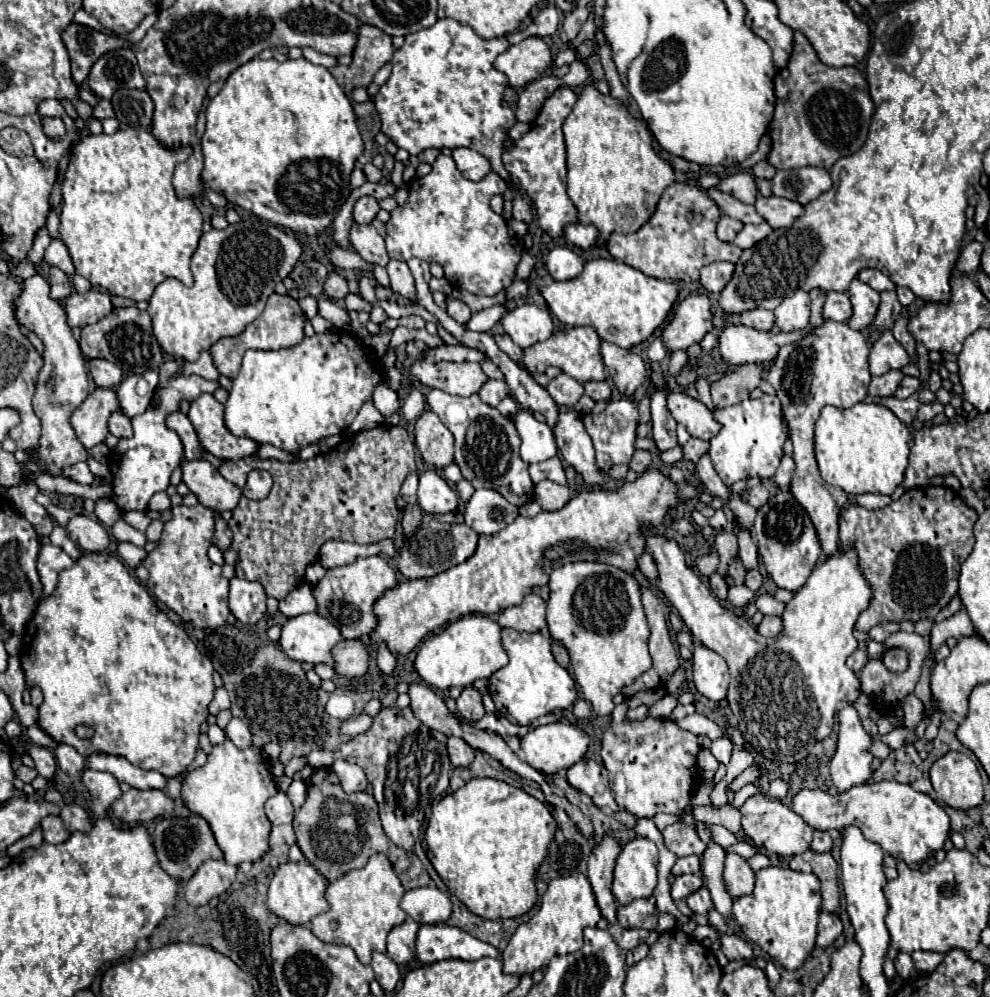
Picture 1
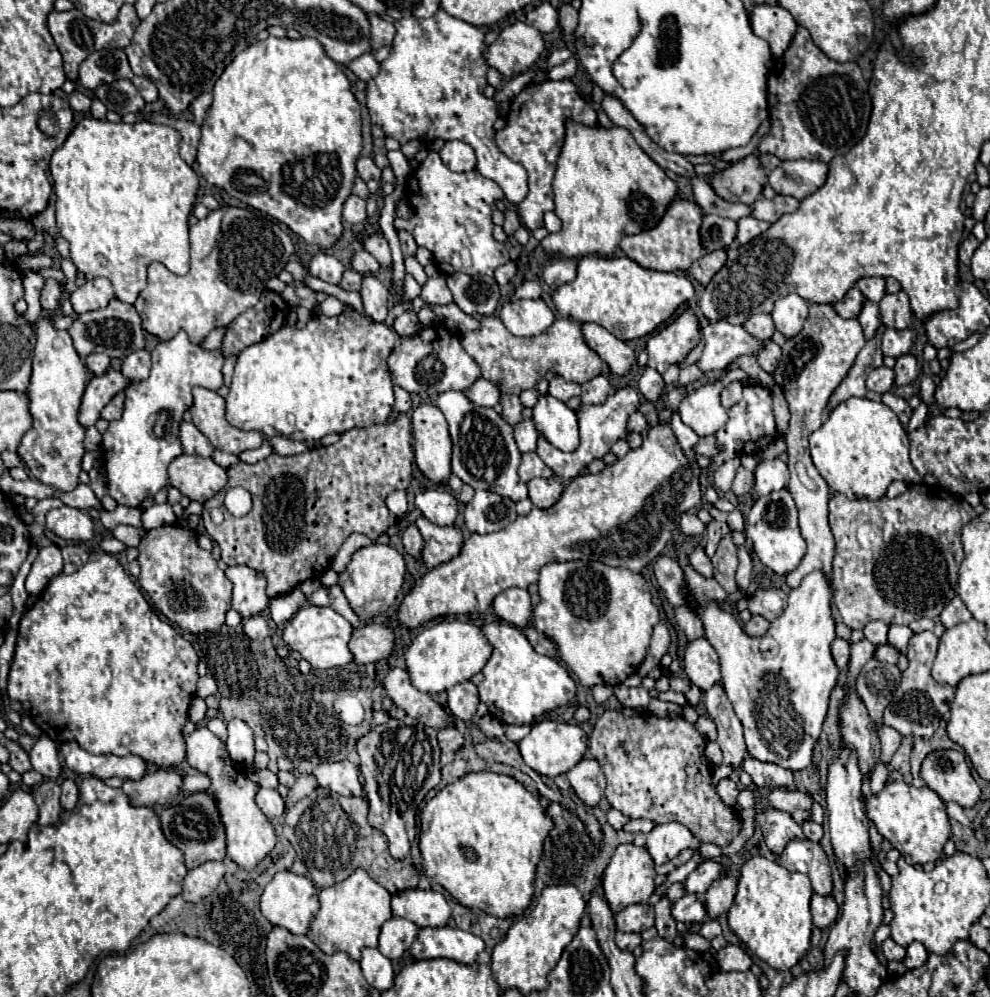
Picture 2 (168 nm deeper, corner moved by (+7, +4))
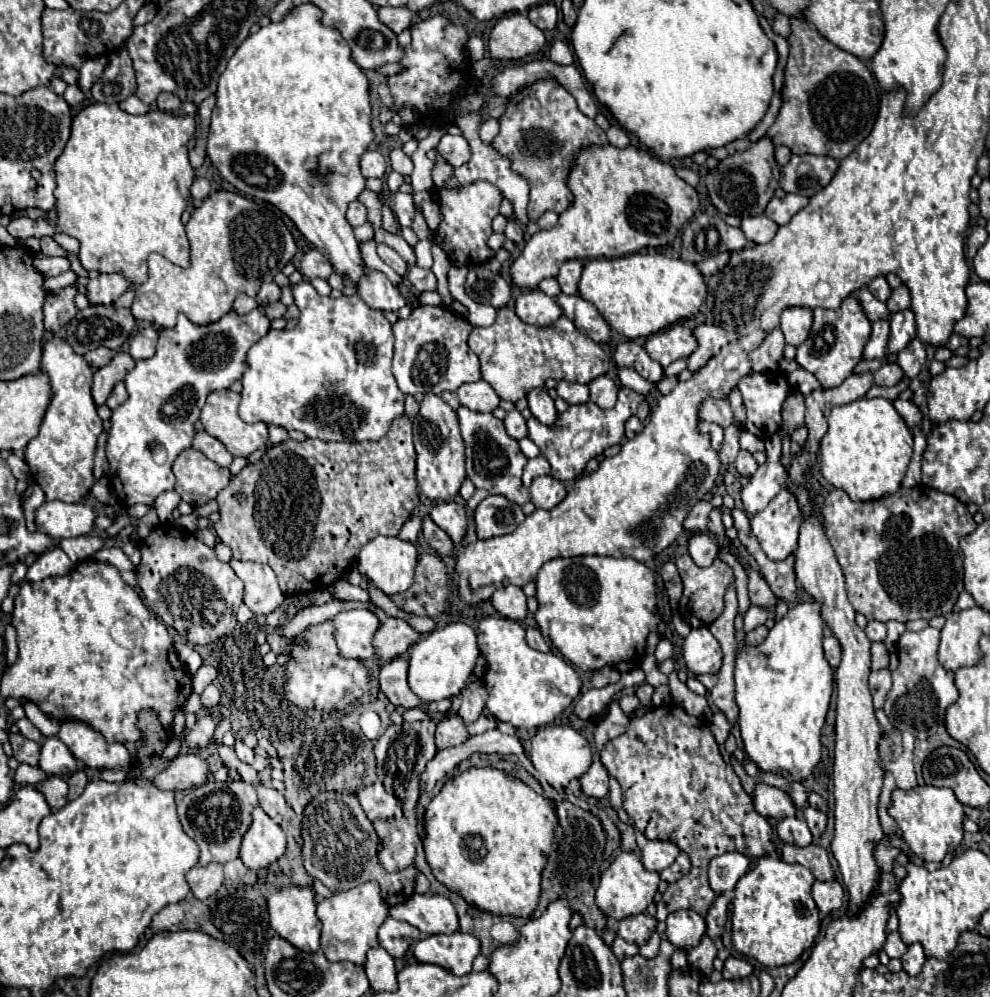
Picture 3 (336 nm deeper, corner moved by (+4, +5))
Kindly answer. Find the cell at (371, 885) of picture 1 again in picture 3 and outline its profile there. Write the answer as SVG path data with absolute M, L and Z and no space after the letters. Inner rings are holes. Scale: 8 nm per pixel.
M368 881L318 903L316 917L322 923L322 951L328 961L352 961L362 965L366 961L368 949L378 947L376 933L382 921L388 917L388 907L380 897L380 885L376 885L376 881Z

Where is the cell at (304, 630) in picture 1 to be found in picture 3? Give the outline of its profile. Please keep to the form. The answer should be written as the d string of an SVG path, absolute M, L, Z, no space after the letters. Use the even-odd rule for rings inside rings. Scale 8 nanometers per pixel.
M368 609L344 611L334 617L336 641L344 657L366 661L374 657L374 633L380 629L380 619Z

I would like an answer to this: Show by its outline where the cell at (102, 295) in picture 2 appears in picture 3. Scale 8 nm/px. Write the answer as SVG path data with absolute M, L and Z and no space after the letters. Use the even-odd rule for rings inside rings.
M120 273L98 275L96 279L90 279L88 285L86 285L88 301L92 305L108 305L114 299L118 299L130 287L132 287L132 283Z

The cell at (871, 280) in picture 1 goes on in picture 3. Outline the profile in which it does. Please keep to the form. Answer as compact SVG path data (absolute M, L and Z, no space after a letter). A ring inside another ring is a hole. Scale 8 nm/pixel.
M876 277L876 279L872 279L872 283L868 285L868 291L878 299L878 301L888 301L888 297L890 297L890 293L892 293L892 289L888 287L888 283L886 283L886 279L884 277Z

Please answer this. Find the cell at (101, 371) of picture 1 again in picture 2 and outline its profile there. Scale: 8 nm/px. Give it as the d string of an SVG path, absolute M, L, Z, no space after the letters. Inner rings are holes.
M89 354L87 360L85 360L85 364L87 364L87 368L89 368L95 376L101 376L101 374L105 374L105 372L109 370L111 360L109 360L107 354Z

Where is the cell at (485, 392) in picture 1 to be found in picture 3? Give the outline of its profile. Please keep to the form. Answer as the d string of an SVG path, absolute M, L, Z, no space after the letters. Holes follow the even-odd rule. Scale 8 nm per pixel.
M476 381L476 383L466 383L456 391L460 405L478 411L478 413L490 413L498 407L500 397L494 393L494 389L486 381Z

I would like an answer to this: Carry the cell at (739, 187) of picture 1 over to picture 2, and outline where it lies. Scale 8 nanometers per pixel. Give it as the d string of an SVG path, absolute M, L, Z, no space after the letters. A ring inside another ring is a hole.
M755 154L711 176L711 186L721 198L729 202L743 202L749 206L761 196L763 182L765 172L761 170Z

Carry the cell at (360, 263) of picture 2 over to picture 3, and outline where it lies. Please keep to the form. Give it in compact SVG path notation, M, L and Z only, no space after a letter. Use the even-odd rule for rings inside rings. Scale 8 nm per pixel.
M378 245L378 255L380 255L380 259L382 259L386 265L390 265L398 275L404 275L404 273L408 271L406 261L404 261L392 247L388 247L388 245Z

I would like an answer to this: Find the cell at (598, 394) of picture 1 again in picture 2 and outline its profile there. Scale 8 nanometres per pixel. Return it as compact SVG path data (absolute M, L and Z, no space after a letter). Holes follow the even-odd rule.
M597 376L597 378L589 380L589 382L583 382L581 388L583 388L583 394L581 394L583 404L601 404L609 396L611 384L609 384L609 380L605 376Z

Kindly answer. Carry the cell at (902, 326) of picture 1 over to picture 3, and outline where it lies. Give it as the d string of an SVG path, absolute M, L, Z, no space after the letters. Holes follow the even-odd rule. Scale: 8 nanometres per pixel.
M900 285L898 289L894 289L892 291L892 297L888 299L886 305L888 305L890 313L896 313L900 309L908 309L910 307L910 291L908 291L908 287L906 285Z

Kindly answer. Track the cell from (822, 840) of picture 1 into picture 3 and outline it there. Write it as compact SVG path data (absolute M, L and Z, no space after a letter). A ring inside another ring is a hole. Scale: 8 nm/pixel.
M806 807L804 809L804 819L806 819L806 823L808 823L808 827L810 827L812 835L814 835L814 841L820 839L820 835L826 829L826 815L822 811L814 809L814 807Z

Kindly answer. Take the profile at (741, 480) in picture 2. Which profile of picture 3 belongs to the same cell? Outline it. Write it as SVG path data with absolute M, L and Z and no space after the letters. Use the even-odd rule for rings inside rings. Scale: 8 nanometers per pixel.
M740 451L738 453L738 459L736 459L736 471L742 475L742 477L750 477L750 475L754 475L754 471L758 469L758 463L756 463L756 459L752 457L752 453L748 453L748 451Z

